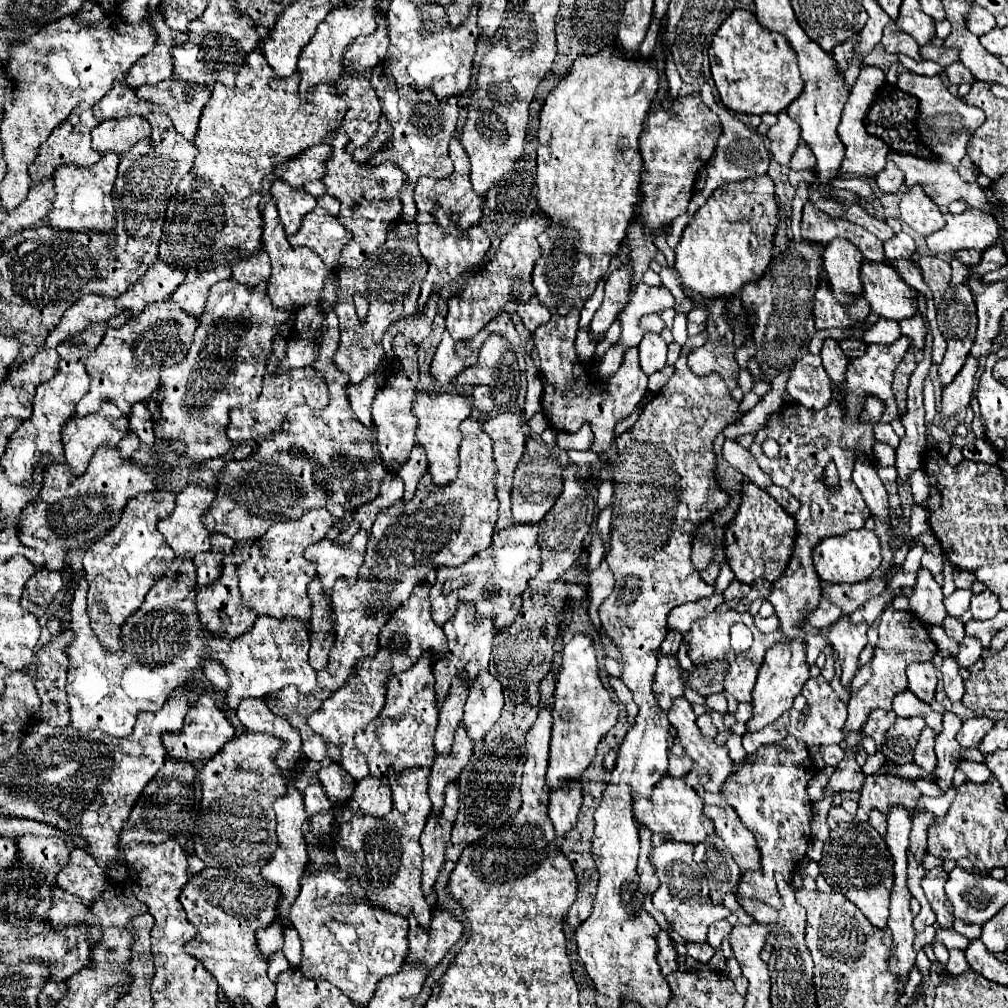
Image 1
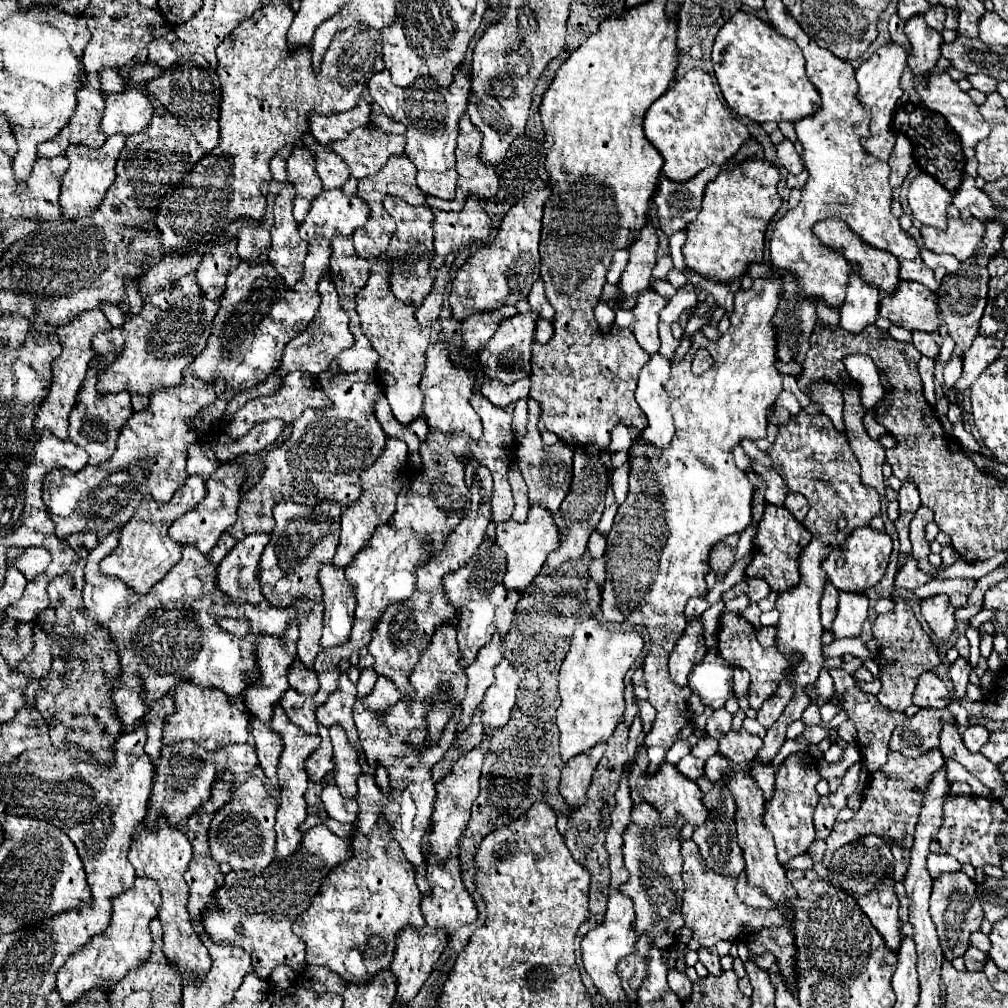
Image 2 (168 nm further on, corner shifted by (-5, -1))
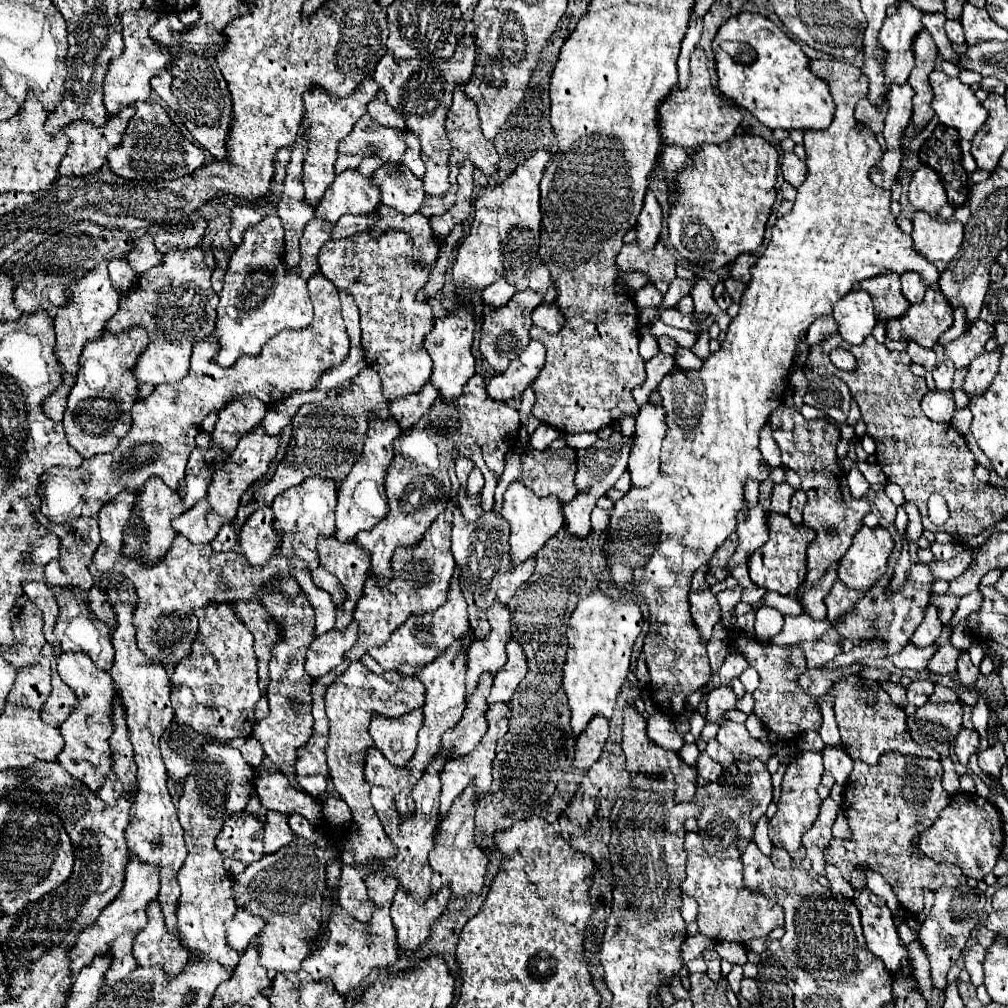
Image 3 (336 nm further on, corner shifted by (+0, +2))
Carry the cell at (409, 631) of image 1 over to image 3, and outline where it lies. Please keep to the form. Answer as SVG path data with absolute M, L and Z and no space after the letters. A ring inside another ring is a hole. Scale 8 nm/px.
M446 509L432 521L428 533L424 533L420 545L412 549L396 549L392 555L392 581L388 585L376 585L372 577L364 583L364 597L358 601L354 619L358 623L358 645L356 651L366 653L368 647L384 645L388 637L398 629L412 613L434 611L444 605L450 577L454 573L454 557L450 551L450 529L452 529L452 509Z

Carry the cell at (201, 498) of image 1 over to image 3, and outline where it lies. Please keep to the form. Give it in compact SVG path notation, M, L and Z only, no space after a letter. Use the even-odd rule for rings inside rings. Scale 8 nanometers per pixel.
M256 425L254 429L244 433L242 439L238 441L238 447L236 447L234 455L226 463L226 467L214 473L206 497L202 501L198 501L192 509L188 509L186 513L182 513L180 517L176 517L172 521L172 527L176 529L176 533L184 535L192 543L210 543L224 523L234 521L242 493L252 483L260 481L268 473L270 463L276 457L278 443L280 443L280 433L278 435L268 435L268 433L264 433L264 429L260 429L260 425Z

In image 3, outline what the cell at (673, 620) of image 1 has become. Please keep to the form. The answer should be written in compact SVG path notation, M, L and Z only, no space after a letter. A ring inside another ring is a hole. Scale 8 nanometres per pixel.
M744 501L740 513L736 513L736 533L740 537L736 553L732 555L730 567L750 557L758 547L762 547L768 541L768 521L766 521L766 509L758 503L754 507Z

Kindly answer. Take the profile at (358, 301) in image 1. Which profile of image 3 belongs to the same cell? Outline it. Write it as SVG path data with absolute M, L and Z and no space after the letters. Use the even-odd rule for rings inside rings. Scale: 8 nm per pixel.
M386 229L378 239L374 239L368 231L358 233L350 239L330 239L324 249L320 249L320 273L334 283L338 291L348 291L358 309L360 309L360 325L362 325L362 349L366 355L368 367L376 369L382 379L382 393L388 401L400 399L404 395L418 393L424 383L428 383L432 373L432 359L424 349L424 339L432 331L434 313L428 303L420 303L416 299L418 291L426 285L430 269L422 261L412 259L412 237L404 231Z

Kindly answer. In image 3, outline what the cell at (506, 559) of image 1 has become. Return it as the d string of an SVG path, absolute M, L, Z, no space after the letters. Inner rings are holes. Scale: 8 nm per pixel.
M518 481L512 483L504 493L502 517L510 523L510 559L514 567L536 555L542 545L564 525L562 503L558 497L538 497Z

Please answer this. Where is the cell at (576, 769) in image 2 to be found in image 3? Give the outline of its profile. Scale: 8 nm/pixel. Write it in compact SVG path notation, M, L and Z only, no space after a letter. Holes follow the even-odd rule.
M600 713L588 723L588 729L580 733L576 739L576 759L574 767L576 769L588 769L600 755L602 747L608 739L608 719L600 717Z

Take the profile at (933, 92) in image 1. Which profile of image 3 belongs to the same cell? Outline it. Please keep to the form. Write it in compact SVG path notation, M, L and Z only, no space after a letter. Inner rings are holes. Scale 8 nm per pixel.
M932 71L930 85L934 89L932 109L940 123L956 129L962 139L970 141L988 117L988 111L976 99L974 91L960 79L948 77L944 71Z

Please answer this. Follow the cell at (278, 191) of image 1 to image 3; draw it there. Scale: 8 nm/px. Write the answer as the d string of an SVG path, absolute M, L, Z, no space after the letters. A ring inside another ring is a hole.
M364 79L360 87L356 87L354 93L348 97L332 97L328 91L316 87L308 93L304 93L304 123L306 129L306 141L308 141L308 155L304 161L304 189L306 189L306 201L316 205L328 185L332 185L336 173L334 173L334 161L338 157L338 143L348 135L348 131L354 127L354 123L366 113L366 105L378 95L380 85L376 85L370 79Z

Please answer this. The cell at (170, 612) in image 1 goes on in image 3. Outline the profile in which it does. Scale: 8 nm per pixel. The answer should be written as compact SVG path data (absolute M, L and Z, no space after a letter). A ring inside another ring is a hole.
M118 493L116 501L110 501L108 505L104 505L104 509L100 509L98 523L102 543L94 553L90 573L98 585L102 581L100 575L108 579L128 579L136 585L138 605L134 611L134 625L138 629L138 647L146 657L158 659L162 663L168 661L170 665L176 665L176 661L184 659L190 653L190 645L198 633L198 621L192 607L202 607L214 601L228 601L226 595L230 589L230 577L234 577L234 581L240 583L240 597L248 597L242 593L258 593L278 573L296 575L300 589L306 593L316 611L316 635L324 635L334 627L336 605L324 589L316 587L306 561L272 557L270 561L266 561L266 565L256 567L248 565L248 561L244 561L244 557L240 557L240 553L236 551L218 553L210 545L192 545L184 535L176 535L168 553L164 553L164 557L156 565L140 565L140 561L124 557L124 533L128 525L132 525L132 509L136 499L138 493Z

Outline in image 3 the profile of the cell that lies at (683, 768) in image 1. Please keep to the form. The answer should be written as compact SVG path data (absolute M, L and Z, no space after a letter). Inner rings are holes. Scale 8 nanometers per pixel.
M706 753L700 755L698 759L698 765L696 765L696 771L700 777L708 779L708 781L716 781L716 777L720 777L720 773L724 771L720 763L716 763L714 759L710 759Z

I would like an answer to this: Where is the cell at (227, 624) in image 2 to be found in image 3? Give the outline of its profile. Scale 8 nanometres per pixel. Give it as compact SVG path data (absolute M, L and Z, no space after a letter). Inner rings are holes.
M212 603L196 609L198 635L192 641L192 653L184 657L172 675L172 707L178 723L210 735L212 739L248 737L252 733L254 705L260 699L256 655L252 651L252 633L236 619L226 603Z

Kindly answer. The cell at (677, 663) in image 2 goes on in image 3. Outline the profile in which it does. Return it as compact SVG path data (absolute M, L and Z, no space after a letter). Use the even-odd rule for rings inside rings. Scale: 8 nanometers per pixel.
M710 589L692 591L690 593L690 613L692 613L694 623L700 629L704 641L708 641L712 635L712 627L720 619L720 605L716 601L716 595Z

